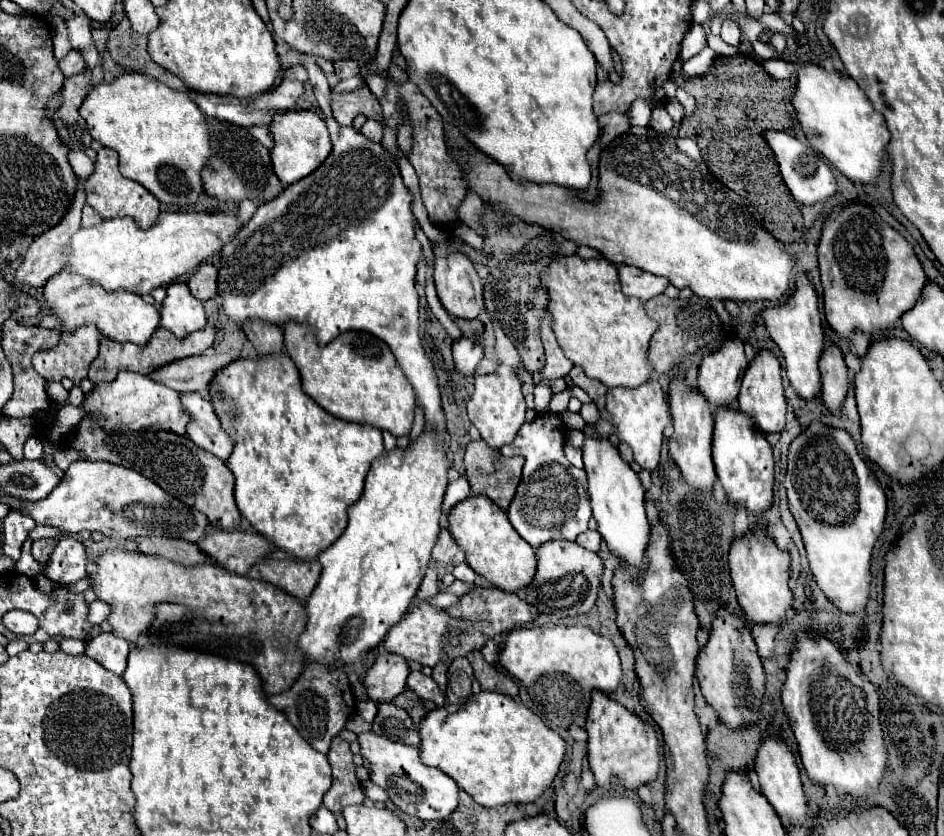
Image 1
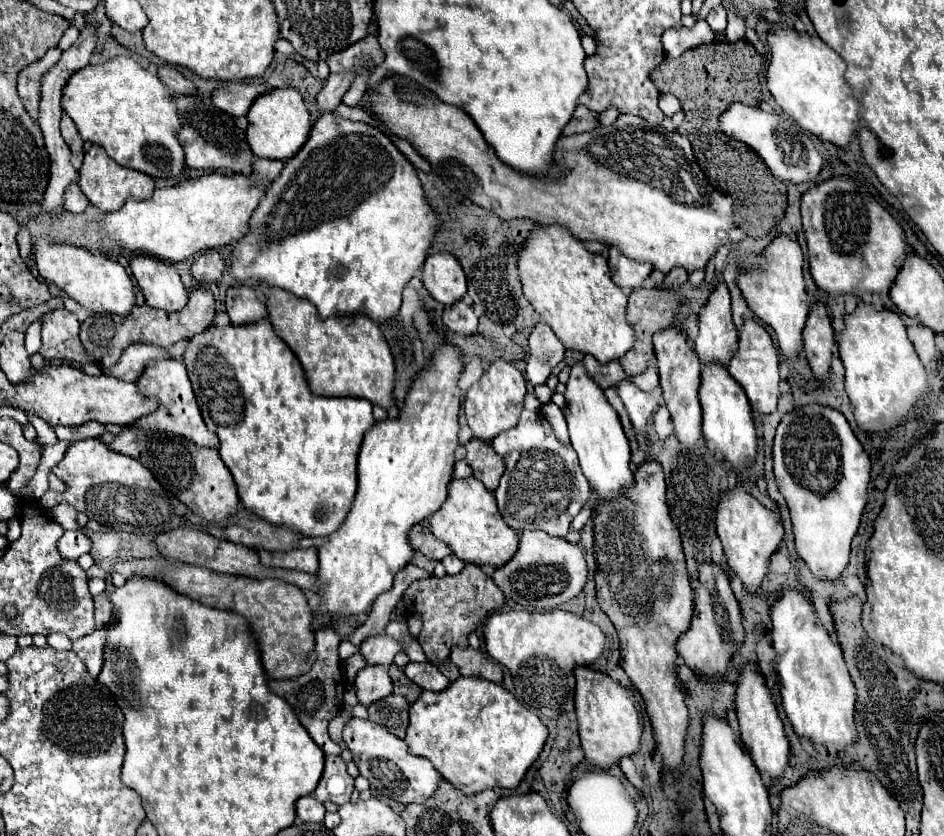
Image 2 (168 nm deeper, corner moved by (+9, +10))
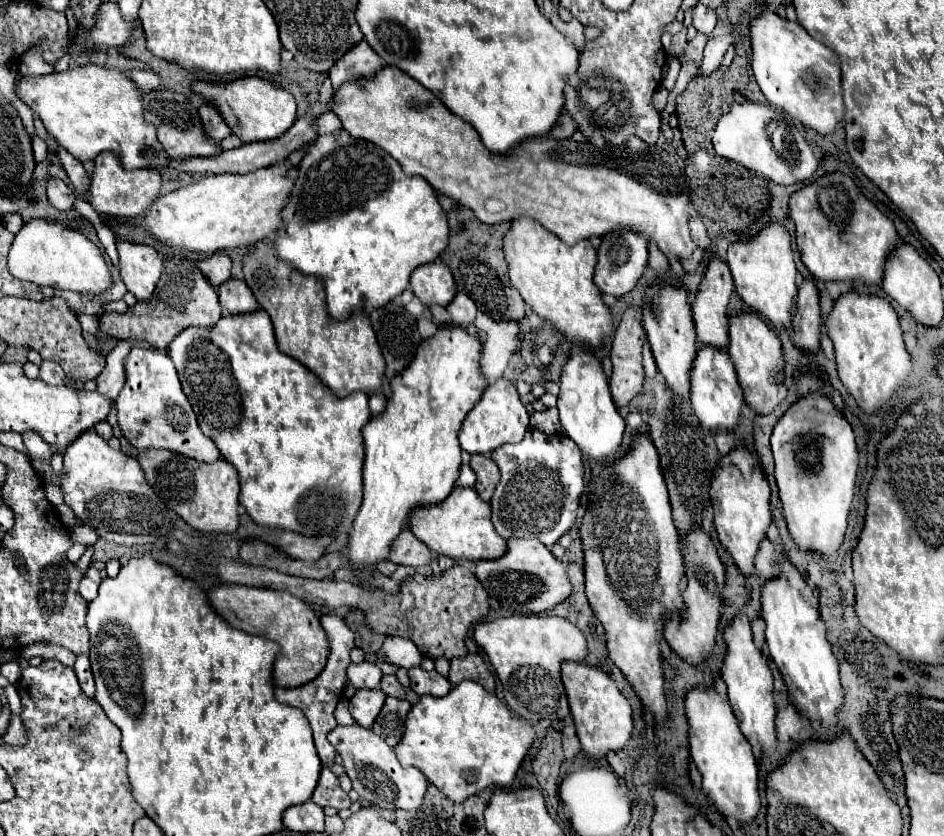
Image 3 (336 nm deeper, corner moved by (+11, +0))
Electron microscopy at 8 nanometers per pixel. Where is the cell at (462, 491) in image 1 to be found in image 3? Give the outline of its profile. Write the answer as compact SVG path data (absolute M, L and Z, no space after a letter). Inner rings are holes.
M467 464L461 466L461 474L457 478L457 486L475 486L475 472Z

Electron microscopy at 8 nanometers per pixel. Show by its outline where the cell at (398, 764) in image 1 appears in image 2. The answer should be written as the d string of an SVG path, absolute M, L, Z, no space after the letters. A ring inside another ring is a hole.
M351 718L345 724L343 740L345 740L347 748L351 750L353 762L359 768L361 776L367 778L369 784L381 796L387 796L401 804L411 804L411 802L421 804L423 800L427 800L427 796L431 796L435 792L435 786L441 780L439 772L433 768L433 764L427 758L409 754L407 744L401 738L389 734L385 728L381 728L379 724L375 724L371 720ZM357 754L359 754L359 762L357 762Z

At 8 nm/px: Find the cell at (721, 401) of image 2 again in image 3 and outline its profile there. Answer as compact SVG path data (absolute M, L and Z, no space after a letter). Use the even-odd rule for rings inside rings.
M703 346L697 352L691 370L691 404L703 428L717 434L719 430L735 432L739 428L741 408L745 404L743 390L737 382L733 362L725 350L715 350L713 346Z

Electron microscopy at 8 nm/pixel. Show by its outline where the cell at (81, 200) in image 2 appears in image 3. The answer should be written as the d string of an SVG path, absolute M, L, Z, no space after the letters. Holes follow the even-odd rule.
M51 178L47 182L47 198L51 206L55 206L57 210L71 210L75 202L73 190L63 180L57 180L57 178Z

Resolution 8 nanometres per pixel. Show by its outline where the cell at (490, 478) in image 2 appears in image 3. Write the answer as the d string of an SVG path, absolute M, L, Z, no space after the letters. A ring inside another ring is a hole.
M473 454L469 466L471 466L473 472L477 474L477 484L475 484L477 494L479 494L485 502L489 502L491 496L493 496L493 492L495 492L495 486L497 486L497 482L499 482L499 468L497 468L497 464L495 464L489 456Z

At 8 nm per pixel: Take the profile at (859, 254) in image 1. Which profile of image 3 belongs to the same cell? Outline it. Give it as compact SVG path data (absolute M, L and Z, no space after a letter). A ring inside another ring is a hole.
M827 174L813 184L803 186L799 192L795 192L789 200L789 214L795 220L797 226L797 250L801 254L803 264L811 272L815 280L821 282L855 282L861 280L867 286L879 286L883 282L885 262L887 256L893 252L893 248L899 242L897 230L893 222L879 212L875 204L871 204L855 186L855 182L845 174Z

